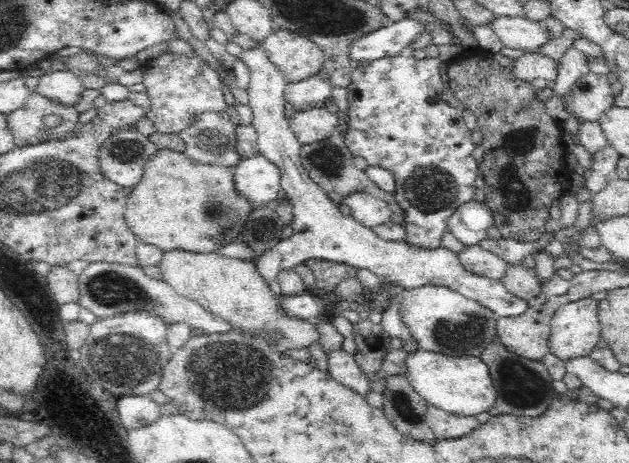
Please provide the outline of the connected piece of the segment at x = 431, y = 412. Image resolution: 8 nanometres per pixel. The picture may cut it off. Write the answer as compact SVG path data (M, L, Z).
M427 404L425 421L437 438L458 439L479 426L475 416L456 416L432 404Z

